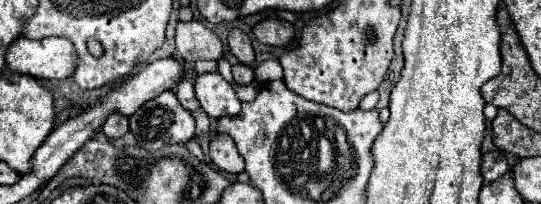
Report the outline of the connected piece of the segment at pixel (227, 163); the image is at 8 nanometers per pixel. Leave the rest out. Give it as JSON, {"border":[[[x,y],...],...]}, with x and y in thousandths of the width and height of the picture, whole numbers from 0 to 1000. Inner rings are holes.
{"border":[[[394,662],[386,711],[390,789],[420,848],[445,848],[453,828],[453,789],[442,760],[431,681],[423,662]]]}

